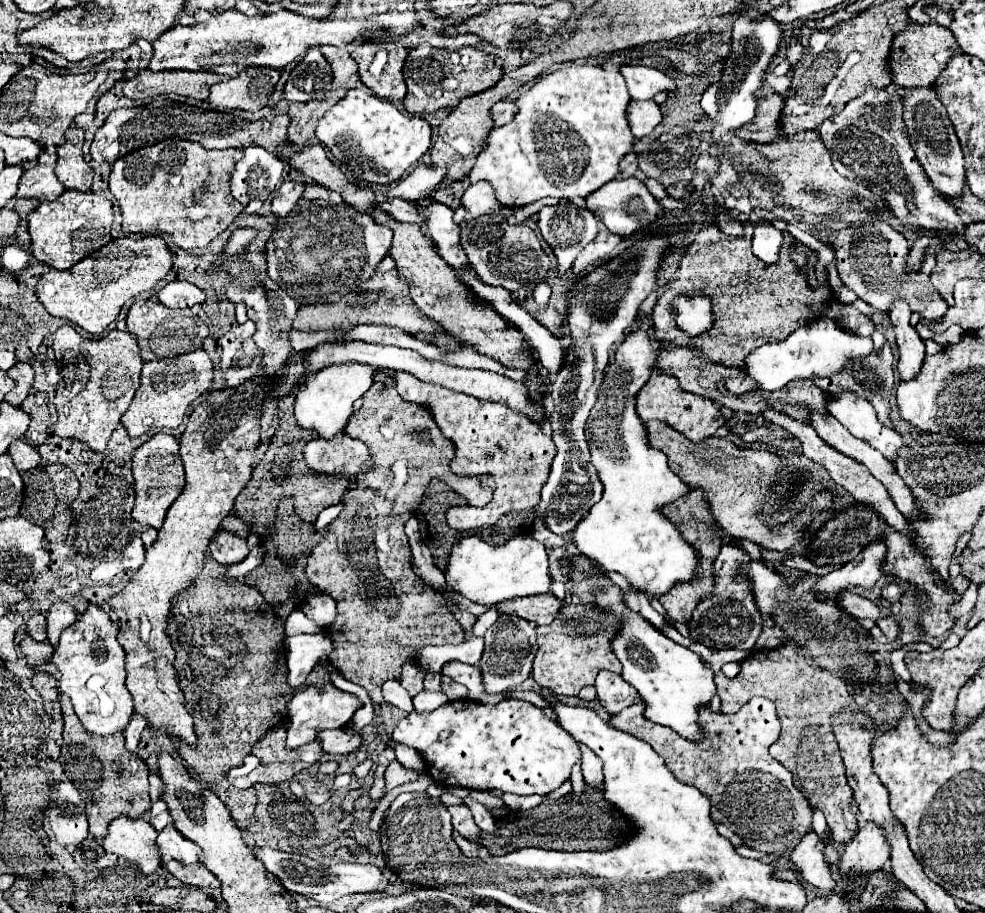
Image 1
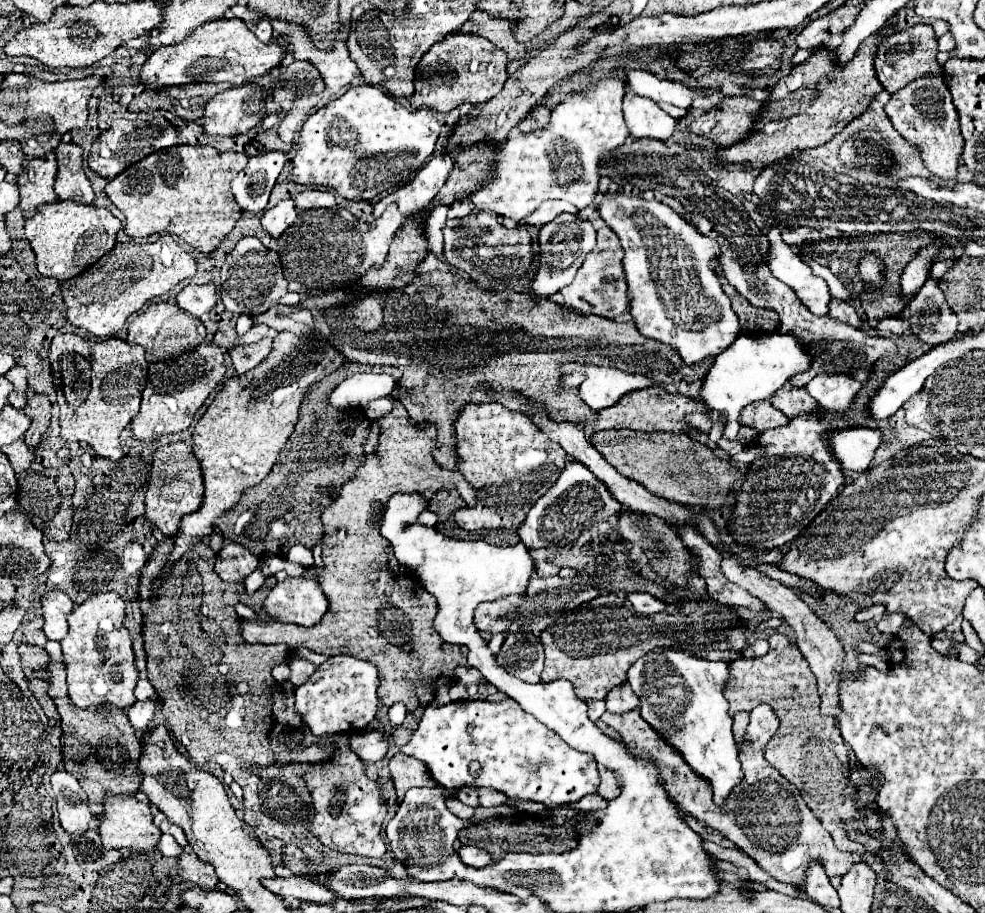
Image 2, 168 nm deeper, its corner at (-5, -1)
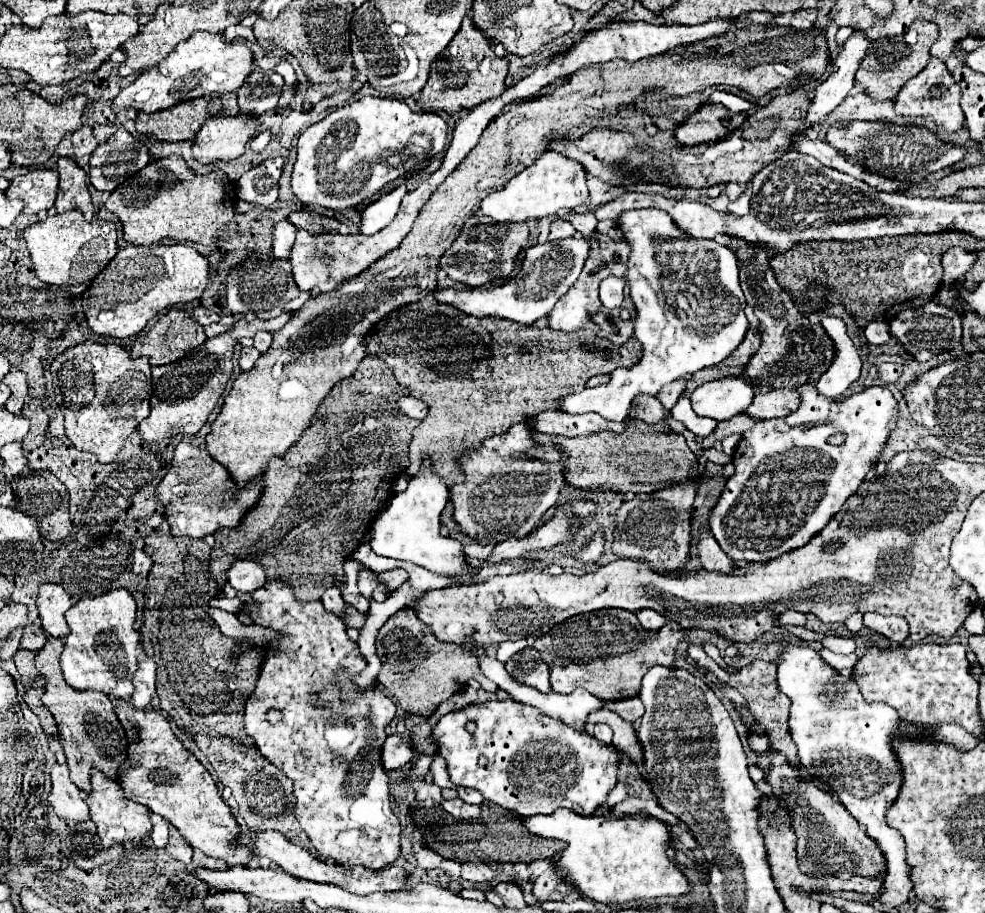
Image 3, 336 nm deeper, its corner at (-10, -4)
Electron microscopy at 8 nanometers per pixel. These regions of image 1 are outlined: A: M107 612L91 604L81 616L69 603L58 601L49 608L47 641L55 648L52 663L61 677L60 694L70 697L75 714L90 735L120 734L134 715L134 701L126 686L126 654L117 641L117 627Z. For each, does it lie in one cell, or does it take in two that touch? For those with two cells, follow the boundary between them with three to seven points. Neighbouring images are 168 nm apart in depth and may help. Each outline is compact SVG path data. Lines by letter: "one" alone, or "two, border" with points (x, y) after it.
A: two, border (78, 616), (59, 636), (55, 648)

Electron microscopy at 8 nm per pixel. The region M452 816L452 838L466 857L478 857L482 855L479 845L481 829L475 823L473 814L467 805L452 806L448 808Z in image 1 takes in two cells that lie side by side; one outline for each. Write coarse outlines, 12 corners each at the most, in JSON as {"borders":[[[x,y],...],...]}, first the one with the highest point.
{"borders":[[[467,805],[449,807],[454,831],[479,844],[482,832]],[[457,831],[452,838],[466,857],[482,855],[479,844],[475,844]]]}

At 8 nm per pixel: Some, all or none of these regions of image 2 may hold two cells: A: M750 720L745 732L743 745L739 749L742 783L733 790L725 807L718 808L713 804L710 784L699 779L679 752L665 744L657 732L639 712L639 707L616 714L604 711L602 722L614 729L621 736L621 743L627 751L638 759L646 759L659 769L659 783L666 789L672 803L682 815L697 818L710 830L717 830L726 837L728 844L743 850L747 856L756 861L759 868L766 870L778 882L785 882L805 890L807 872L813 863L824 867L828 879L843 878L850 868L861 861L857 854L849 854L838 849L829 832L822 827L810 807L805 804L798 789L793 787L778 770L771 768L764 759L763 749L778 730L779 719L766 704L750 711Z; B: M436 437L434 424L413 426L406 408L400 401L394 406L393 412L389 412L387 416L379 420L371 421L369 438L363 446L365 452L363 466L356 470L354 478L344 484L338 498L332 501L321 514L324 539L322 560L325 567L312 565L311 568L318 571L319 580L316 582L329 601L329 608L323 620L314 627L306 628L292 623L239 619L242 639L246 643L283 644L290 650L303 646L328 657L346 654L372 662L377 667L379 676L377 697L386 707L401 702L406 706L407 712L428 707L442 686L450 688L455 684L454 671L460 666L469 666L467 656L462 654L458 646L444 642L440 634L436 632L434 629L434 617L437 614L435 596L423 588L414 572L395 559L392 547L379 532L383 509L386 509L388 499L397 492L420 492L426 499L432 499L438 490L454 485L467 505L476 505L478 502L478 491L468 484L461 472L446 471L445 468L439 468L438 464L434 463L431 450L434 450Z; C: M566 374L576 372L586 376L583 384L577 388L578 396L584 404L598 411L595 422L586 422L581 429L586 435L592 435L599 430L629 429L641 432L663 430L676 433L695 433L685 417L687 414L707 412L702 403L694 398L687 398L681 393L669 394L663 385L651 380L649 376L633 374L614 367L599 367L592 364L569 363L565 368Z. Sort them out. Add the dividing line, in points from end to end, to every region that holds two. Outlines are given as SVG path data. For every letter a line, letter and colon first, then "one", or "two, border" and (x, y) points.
A: one
B: one
C: two, border (658, 385), (655, 384), (650, 387), (630, 391), (612, 406), (598, 411)

